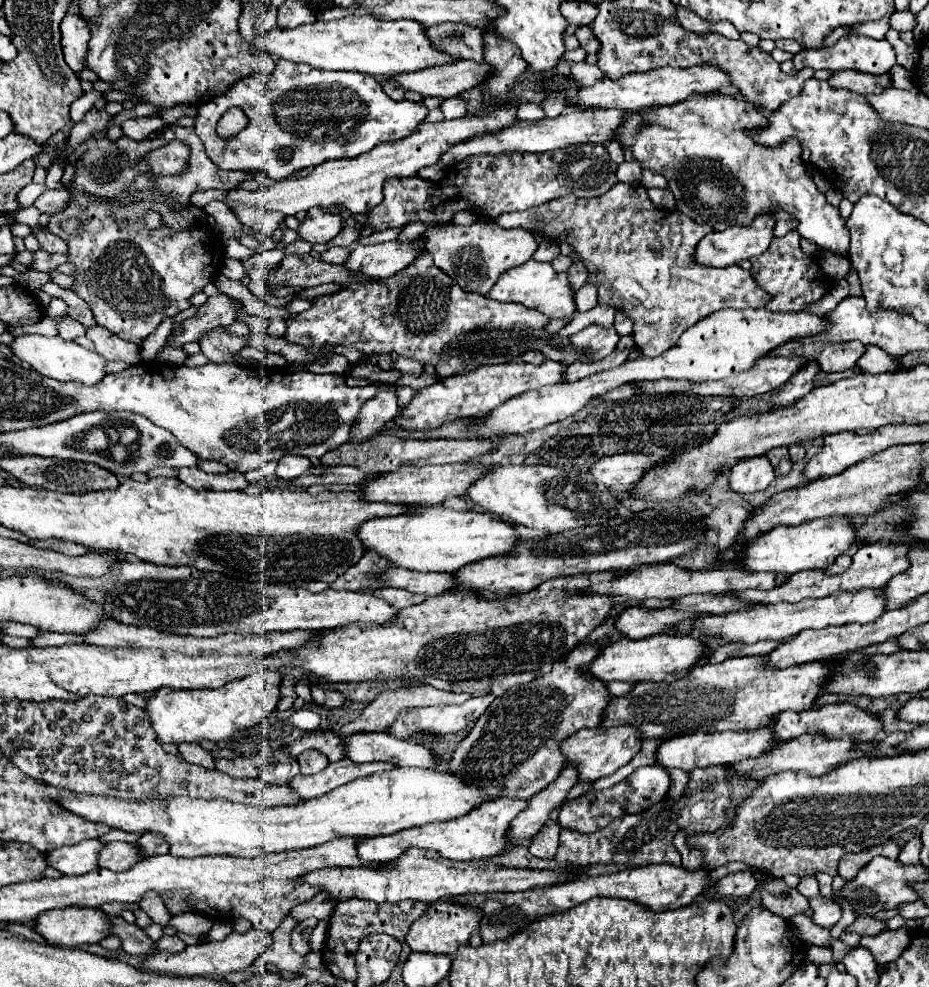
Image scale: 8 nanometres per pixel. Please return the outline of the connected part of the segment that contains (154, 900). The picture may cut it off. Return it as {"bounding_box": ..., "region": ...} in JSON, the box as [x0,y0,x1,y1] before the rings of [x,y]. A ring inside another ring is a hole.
{"bounding_box":[140,892,170,926],"region":[[[148,892],[142,900],[140,900],[140,908],[156,922],[156,924],[162,924],[162,926],[168,926],[170,922],[170,912],[168,908],[164,906],[162,898],[156,894],[156,892]]]}

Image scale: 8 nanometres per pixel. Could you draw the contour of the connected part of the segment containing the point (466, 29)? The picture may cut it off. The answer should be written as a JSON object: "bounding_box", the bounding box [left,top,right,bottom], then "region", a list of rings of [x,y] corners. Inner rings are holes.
{"bounding_box":[426,22,484,62],"region":[[[444,22],[426,28],[432,46],[454,60],[482,62],[484,56],[484,30],[468,24]]]}

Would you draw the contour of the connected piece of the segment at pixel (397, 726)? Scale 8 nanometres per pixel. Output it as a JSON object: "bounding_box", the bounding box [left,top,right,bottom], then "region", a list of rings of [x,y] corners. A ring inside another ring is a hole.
{"bounding_box":[388,696,492,738],"region":[[[492,696],[472,698],[460,706],[428,706],[428,708],[408,708],[398,714],[388,734],[394,738],[412,738],[416,732],[432,732],[446,736],[464,730],[470,722],[476,722],[484,710],[492,704]]]}

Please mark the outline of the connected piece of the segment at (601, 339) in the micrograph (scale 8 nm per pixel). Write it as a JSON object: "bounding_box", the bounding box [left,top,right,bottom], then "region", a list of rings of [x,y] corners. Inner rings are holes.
{"bounding_box":[568,326,618,360],"region":[[[588,326],[584,332],[578,332],[574,336],[570,336],[568,340],[572,340],[572,344],[576,344],[576,352],[584,354],[588,360],[602,360],[606,358],[618,342],[618,334],[614,328],[604,330],[600,326]]]}

